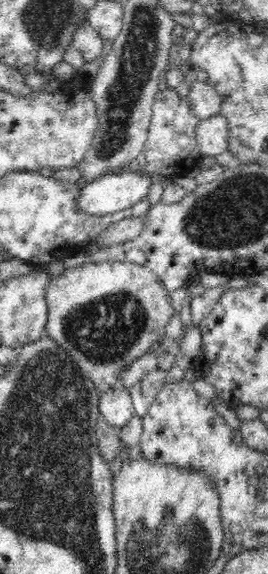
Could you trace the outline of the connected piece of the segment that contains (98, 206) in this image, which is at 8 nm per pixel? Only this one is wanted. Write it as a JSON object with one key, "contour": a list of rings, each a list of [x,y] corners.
{"contour":[[[136,168],[105,174],[81,188],[81,195],[77,197],[77,208],[91,215],[117,215],[120,211],[139,206],[141,201],[147,202],[151,184],[153,184],[151,175],[148,177],[139,175]]]}

